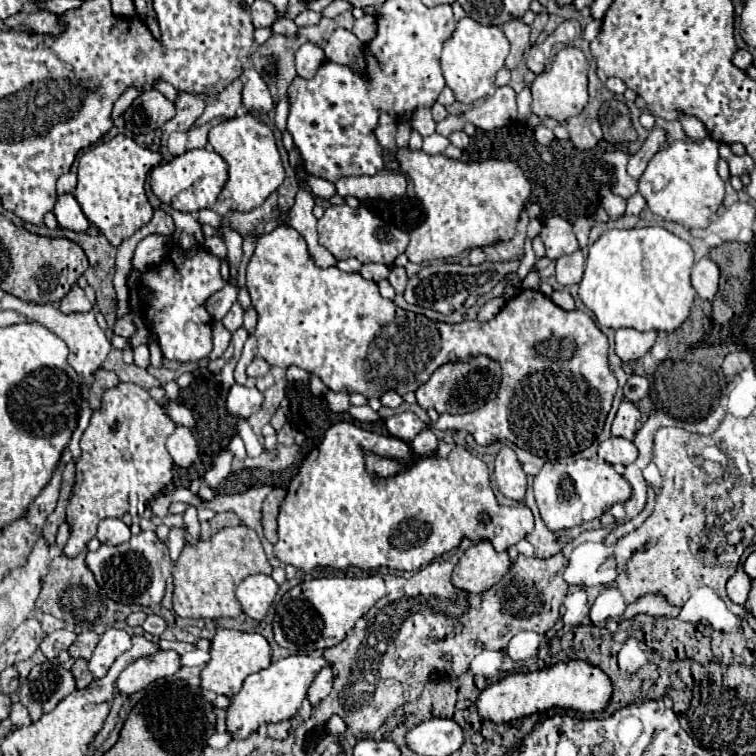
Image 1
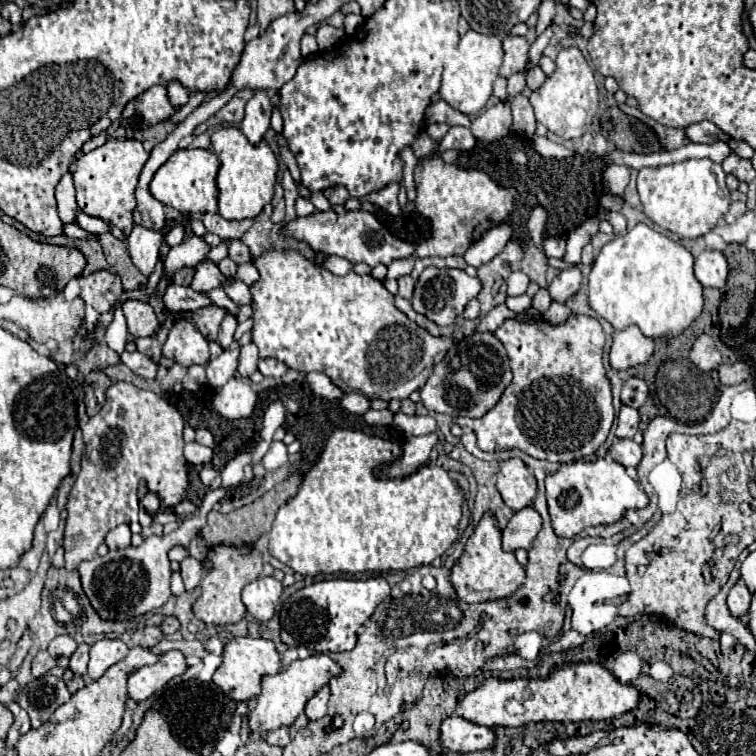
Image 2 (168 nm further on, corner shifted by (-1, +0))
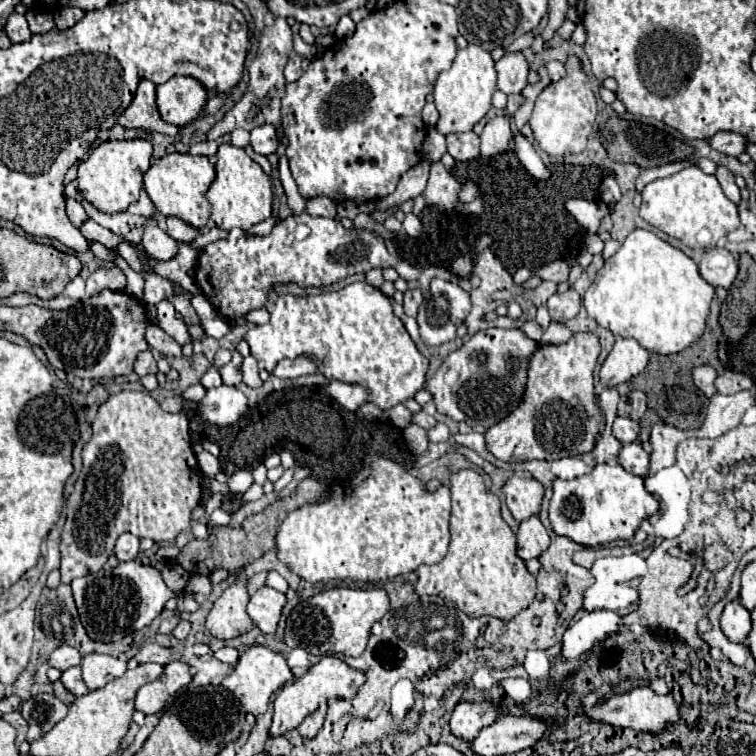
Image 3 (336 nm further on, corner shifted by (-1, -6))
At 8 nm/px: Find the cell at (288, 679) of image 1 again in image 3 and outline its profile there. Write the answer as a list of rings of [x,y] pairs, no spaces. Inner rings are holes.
[[[324,656],[318,664],[314,664],[302,678],[296,678],[288,684],[284,684],[274,700],[274,718],[270,724],[270,736],[282,736],[288,730],[296,728],[308,714],[312,714],[320,704],[324,704],[328,698],[352,698],[356,690],[366,682],[366,676],[342,660],[334,656]]]

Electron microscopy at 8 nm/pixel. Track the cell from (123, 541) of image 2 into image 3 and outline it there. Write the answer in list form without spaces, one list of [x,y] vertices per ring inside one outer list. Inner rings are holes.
[[[124,532],[122,536],[118,536],[118,540],[116,540],[116,546],[114,546],[114,554],[116,554],[116,558],[122,562],[122,560],[132,560],[132,558],[136,558],[138,556],[138,538],[134,536],[134,534],[130,534],[130,532]]]

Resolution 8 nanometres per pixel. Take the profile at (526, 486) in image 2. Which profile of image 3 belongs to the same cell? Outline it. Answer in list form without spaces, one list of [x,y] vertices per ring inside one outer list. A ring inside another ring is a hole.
[[[512,476],[504,482],[502,492],[506,496],[506,504],[512,512],[512,516],[522,522],[526,518],[530,518],[532,514],[540,512],[540,502],[544,496],[544,488],[538,480],[534,478],[520,478],[520,476]]]

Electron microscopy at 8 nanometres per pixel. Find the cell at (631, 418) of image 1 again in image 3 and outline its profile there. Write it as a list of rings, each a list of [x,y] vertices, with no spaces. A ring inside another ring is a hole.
[[[616,418],[614,426],[612,426],[612,432],[616,436],[616,440],[620,440],[622,444],[630,444],[630,442],[636,442],[638,440],[638,422],[634,422],[632,418]]]

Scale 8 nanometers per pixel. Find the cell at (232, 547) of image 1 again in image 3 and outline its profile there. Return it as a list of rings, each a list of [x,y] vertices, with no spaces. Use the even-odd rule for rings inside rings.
[[[236,578],[234,584],[230,584],[224,594],[214,602],[210,614],[206,616],[206,628],[214,638],[228,640],[236,638],[240,634],[246,634],[254,624],[250,616],[246,614],[248,604],[248,580]]]

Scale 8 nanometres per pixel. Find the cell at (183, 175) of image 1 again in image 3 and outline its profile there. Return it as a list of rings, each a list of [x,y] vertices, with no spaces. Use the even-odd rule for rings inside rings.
[[[168,154],[156,166],[144,174],[144,190],[154,202],[156,210],[164,216],[176,216],[184,222],[202,228],[212,216],[212,204],[206,198],[206,192],[216,176],[214,164],[206,156],[192,154]]]

